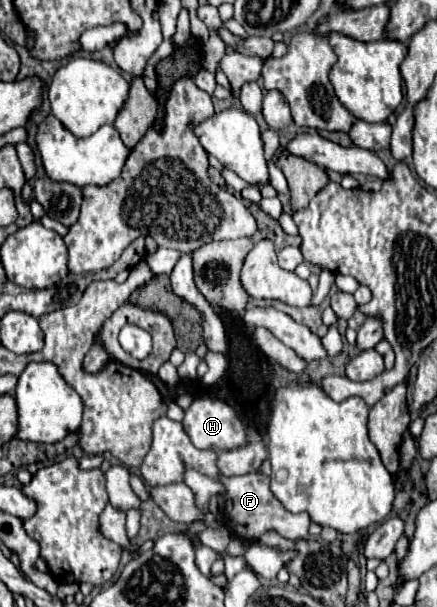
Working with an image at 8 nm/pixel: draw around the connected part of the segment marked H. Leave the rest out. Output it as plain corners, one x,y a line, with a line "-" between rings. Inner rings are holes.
198,397
186,409
184,431
198,449
236,449
244,445
246,431
236,409
220,399

